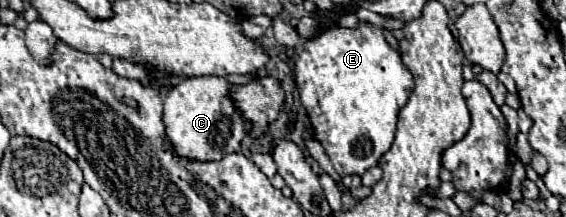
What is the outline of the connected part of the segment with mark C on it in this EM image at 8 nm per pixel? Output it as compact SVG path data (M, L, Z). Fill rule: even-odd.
M192 77L164 93L162 121L174 155L190 161L218 161L240 151L240 141L246 135L246 121L236 111L228 91L230 83L224 77Z

